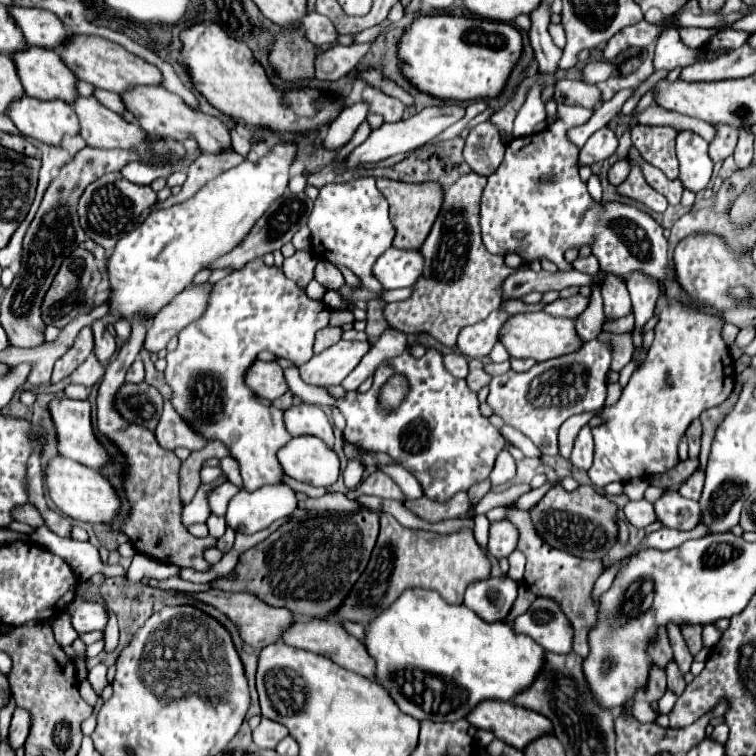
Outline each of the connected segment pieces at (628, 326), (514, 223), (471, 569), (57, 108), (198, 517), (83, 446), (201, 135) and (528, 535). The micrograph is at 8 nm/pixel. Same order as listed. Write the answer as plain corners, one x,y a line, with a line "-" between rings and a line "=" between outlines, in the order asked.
631,312
629,315
615,321
604,323
602,326
602,331
609,331
611,333
625,333
627,331
632,331
634,327
634,315
=
559,105
557,109
557,121
543,129
541,133
527,135
527,137
515,137
507,143
505,159
497,167
495,173
489,175
487,185
481,195
481,211
479,211
479,225
481,225
481,237
483,245
489,253
497,255
509,255
517,253
523,261
541,261
549,259
553,263
561,261
563,253
571,247
591,247
591,253
599,259
603,271
613,271
617,275
627,275
631,271
645,271
653,275
659,281
665,281
667,295
675,297
679,301
685,301
681,295
679,285
673,279
673,271
667,269
667,245
653,243
653,217
645,211
641,211
635,205
619,203
619,201
609,201
609,203
595,203
593,197
587,191
587,185
579,177
579,147
571,145
567,141
567,129
579,127
587,123
593,111
585,107
567,107
=
381,513
381,533
369,565
353,585
349,597
339,605
341,609
335,609
331,619
339,623
355,621
367,625
375,617
379,617
383,609
389,609
405,589
415,587
437,591
447,603
461,605
467,585
471,585
471,581
483,581
489,575
491,563
487,559
487,553
477,545
473,531
463,529
451,535
415,531
403,527
393,515
=
25,95
9,107
7,115
21,135
47,145
61,145
65,135
79,135
79,119
73,107
63,101
39,101
=
223,477
223,479
217,479
217,481
209,483
209,485
201,485
201,487
199,487
197,495
193,497
193,501
183,507
183,513
181,513
183,527
189,527
189,525
193,525
193,523
205,523
205,521
207,521
207,517
209,517
207,499
205,499
205,497
207,497
207,491
211,491
215,485
219,485
219,483
223,483
223,481
225,481
225,477
=
53,399
51,405
51,417
57,427
57,437
59,437
59,453
63,457
69,457
81,465
87,465
91,469
103,469
109,461
111,455
105,449
105,445
97,439
93,425
91,425
91,403
89,401
75,401
75,399
=
135,87
135,89
129,89
127,93
123,93
121,97
127,105
127,111
131,111
135,115
139,125
151,137
163,137
163,139
175,139
175,141
183,141
189,137
189,139
197,141
199,151
205,155
221,153
231,147
231,131
219,117
191,109
179,95
169,93
163,87
=
511,509
507,519
519,529
519,545
517,549
527,557
527,565
525,565
525,583
527,587
537,595
537,597
555,597
557,601
561,601
565,615
569,617
573,629
575,629
575,641
573,641
573,651
581,657
587,657
589,647
587,647
587,631
591,631
591,625
597,623
597,615
599,615
599,601
591,599
593,593
593,585
597,581
597,577
603,573
603,561
587,561
587,559
579,559
573,557
569,553
563,553
559,549
549,547
547,543
543,543
543,539
537,535
529,513
527,511
515,511

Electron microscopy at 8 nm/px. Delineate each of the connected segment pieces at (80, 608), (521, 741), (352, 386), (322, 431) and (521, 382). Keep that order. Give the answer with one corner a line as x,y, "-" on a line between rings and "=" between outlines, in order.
71,603
71,615
77,633
103,631
109,621
109,613
99,603
=
483,701
481,705
477,705
469,715
467,715
467,721
471,725
475,725
477,729
485,729
485,731
491,731
497,739
505,741
507,745
515,747
515,749
525,749
531,741
543,737
543,735
551,735
553,729
551,729
551,721
547,721
547,717
535,713
535,711
529,711
529,709
523,709
519,705
513,705
513,703
507,703
507,701
=
387,327
381,333
381,337
371,345
371,349
365,353
365,357
361,359
361,365
343,381
343,387
347,391
355,391
367,377
371,377
379,369
379,365
383,365
383,361
397,357
407,347
409,347
407,335
403,331
=
291,405
285,409
285,427
287,431
297,437
297,435
315,435
323,439
327,445
333,445
333,425
329,423
325,411
319,405
=
593,339
583,343
575,353
535,363
525,373
511,369
505,375
493,377
489,383
487,403
507,425
523,431
541,449
543,455
557,455
557,433
563,421
571,415
603,407
607,397
605,375
609,371
609,363
609,347

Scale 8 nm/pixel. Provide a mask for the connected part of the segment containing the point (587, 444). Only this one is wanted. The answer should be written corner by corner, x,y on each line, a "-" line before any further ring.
585,425
579,431
579,437
575,441
573,453
571,453
571,463
577,469
589,469
593,461
593,437
591,437
591,427

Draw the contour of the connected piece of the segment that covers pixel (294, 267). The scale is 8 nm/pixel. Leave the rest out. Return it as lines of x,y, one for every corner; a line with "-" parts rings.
301,249
293,257
283,261
283,273
295,281
301,287
307,287
307,283
313,279
313,271
317,265
317,255
311,249

